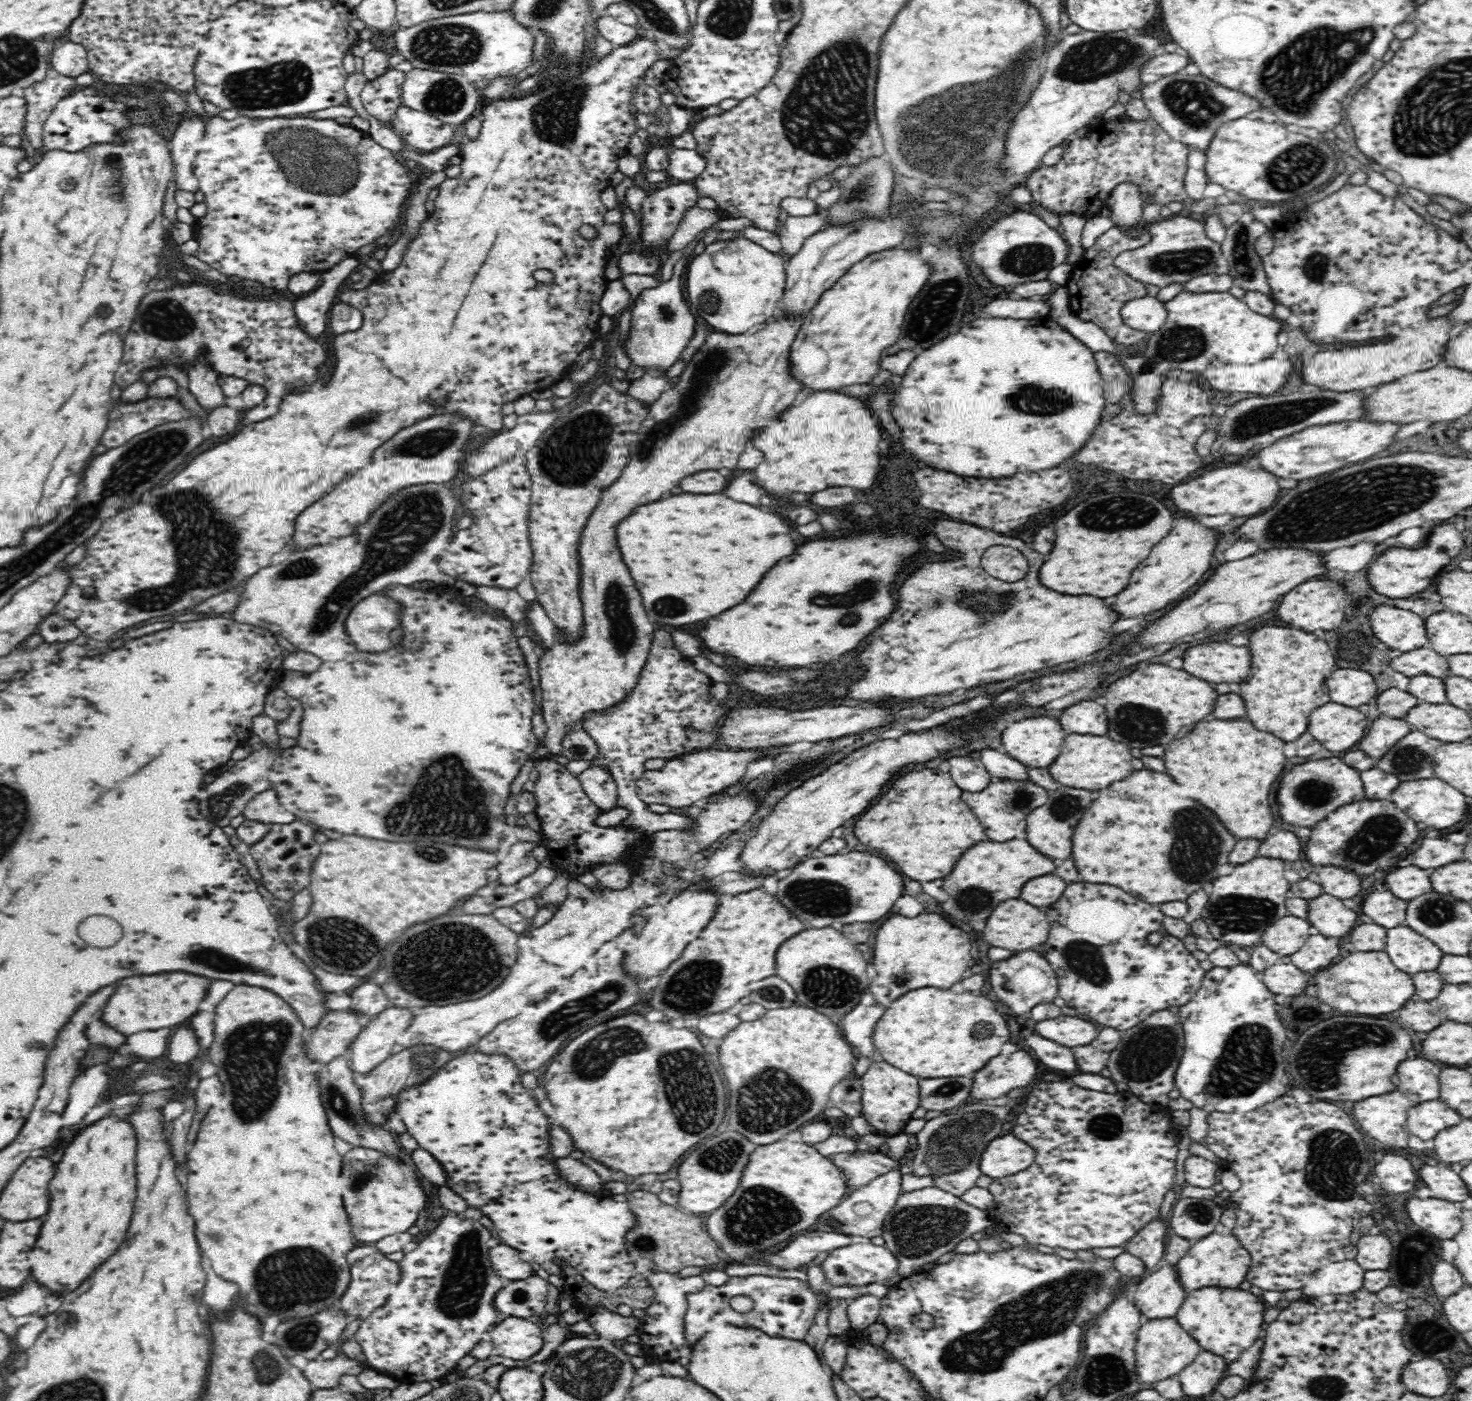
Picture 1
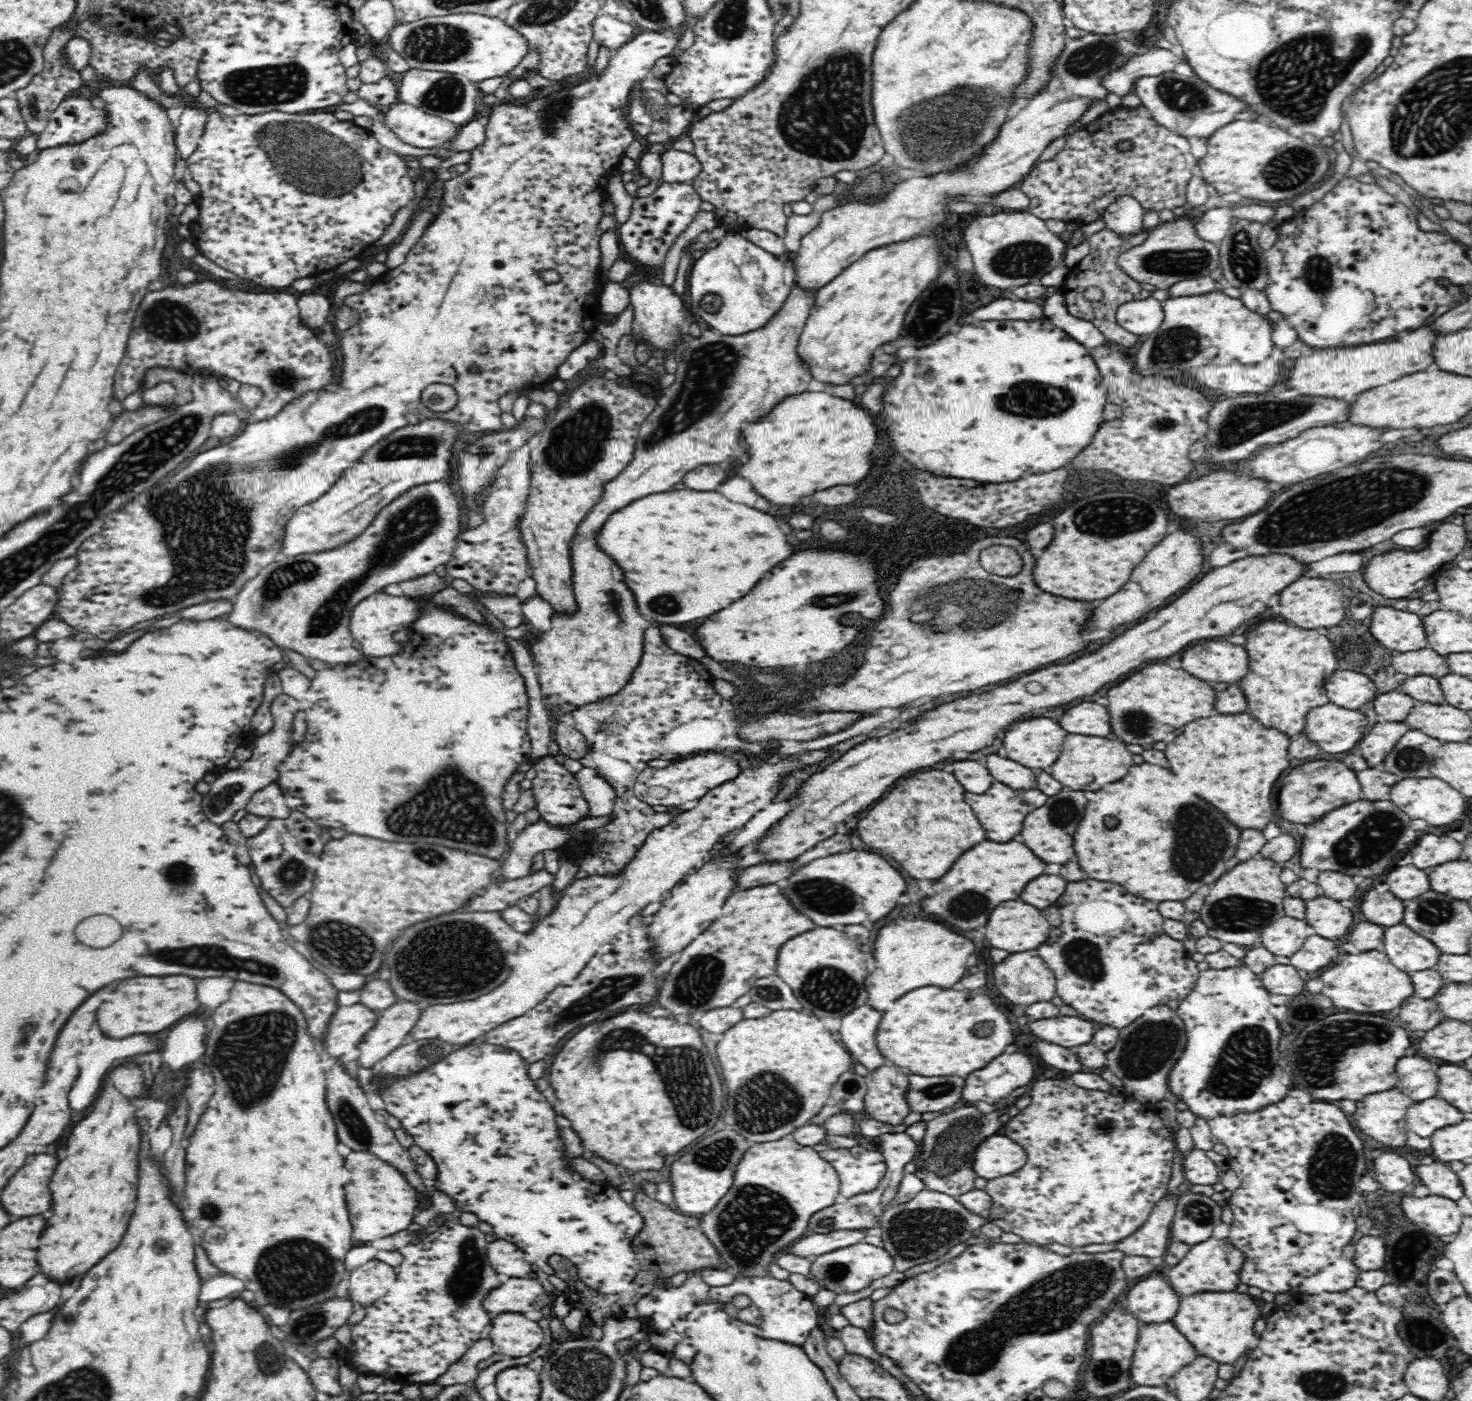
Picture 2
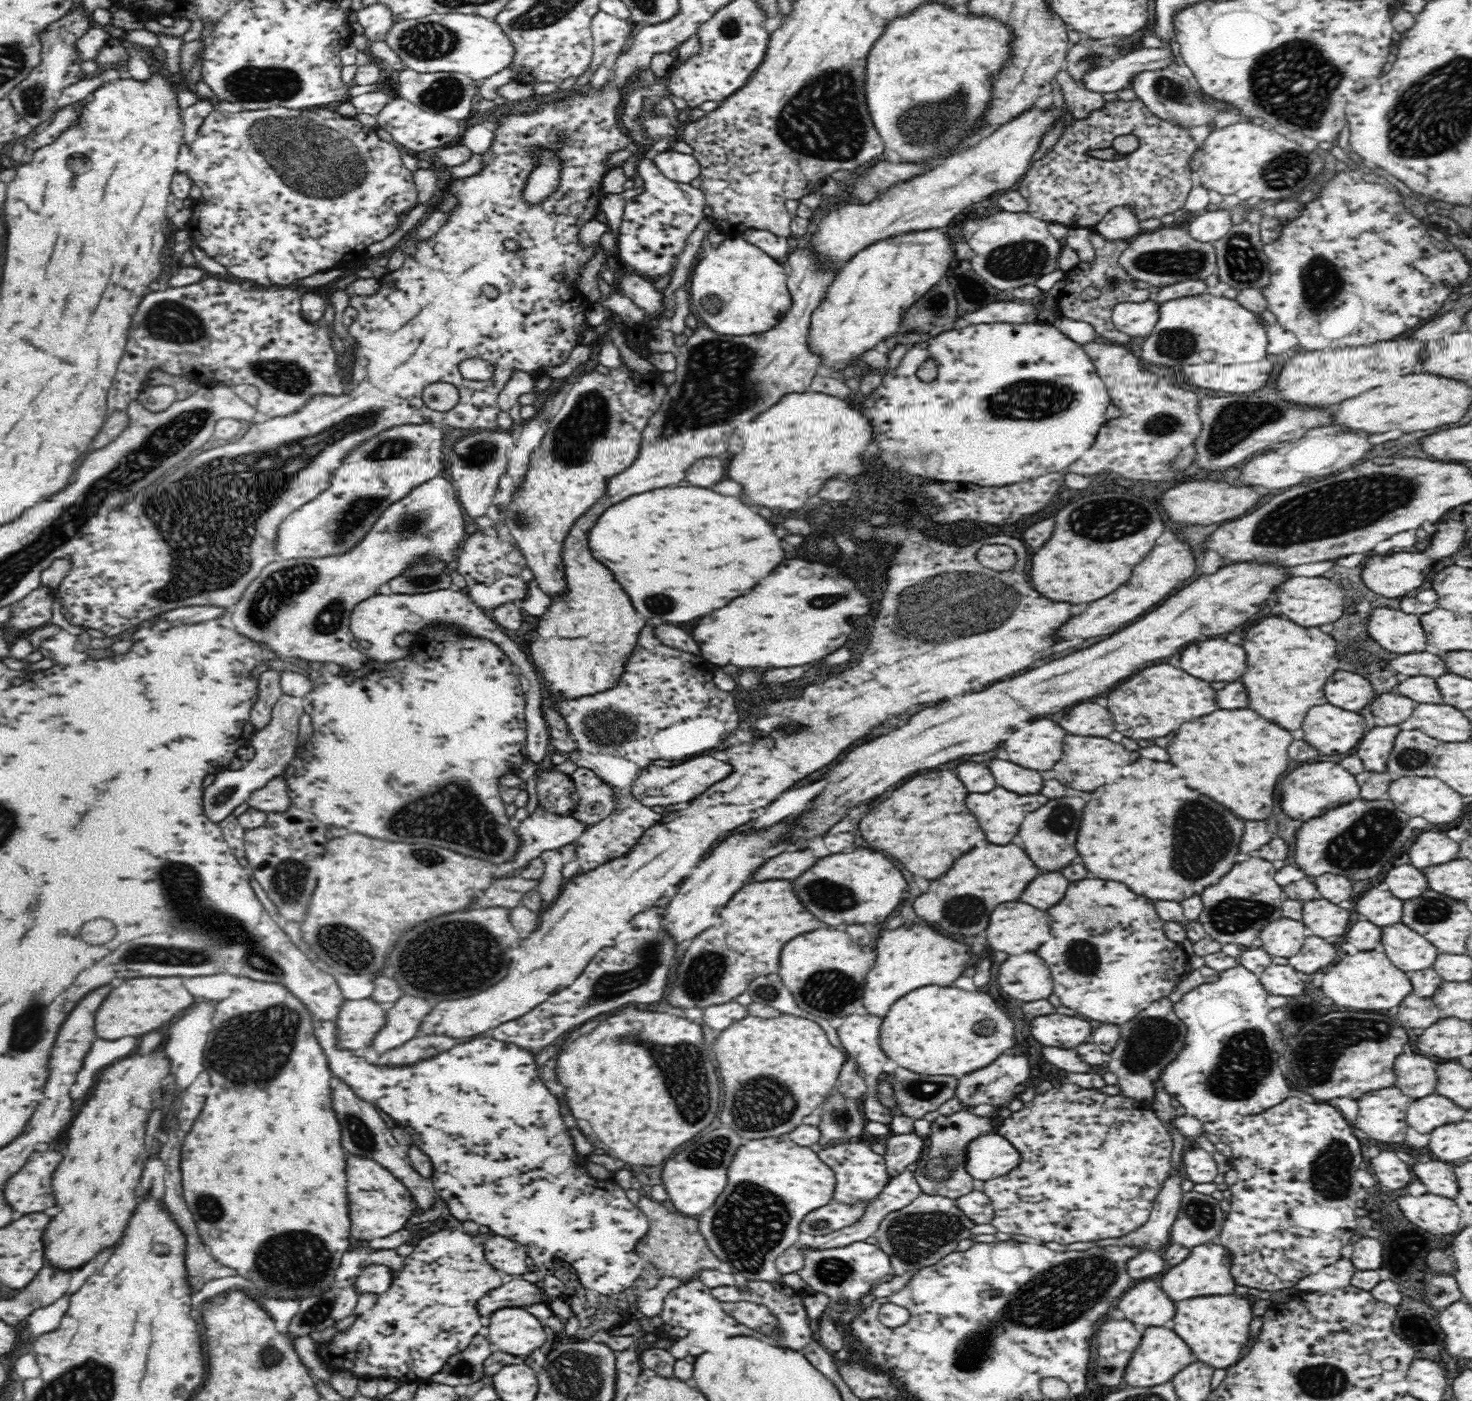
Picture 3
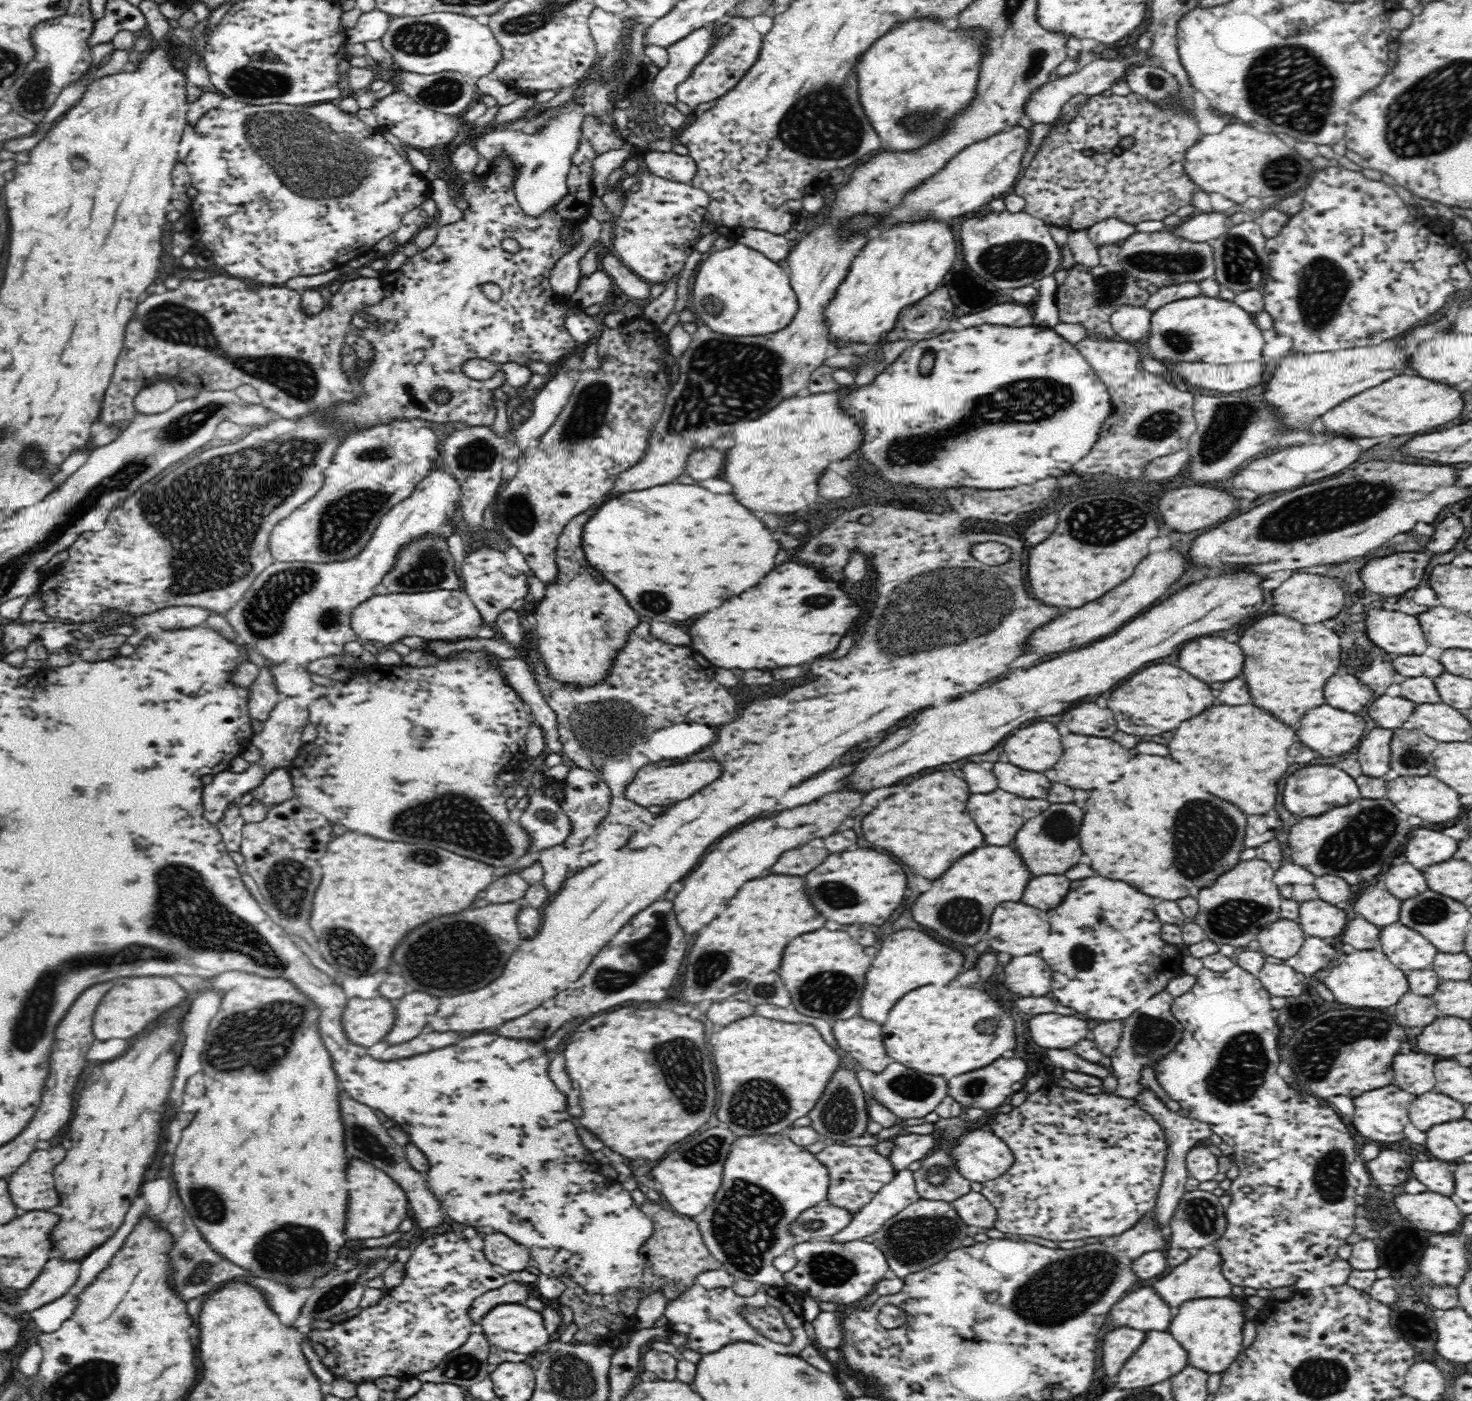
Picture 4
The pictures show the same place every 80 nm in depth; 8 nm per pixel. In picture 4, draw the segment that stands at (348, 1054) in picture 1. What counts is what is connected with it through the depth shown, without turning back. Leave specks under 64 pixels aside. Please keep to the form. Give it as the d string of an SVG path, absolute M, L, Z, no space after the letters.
M381 995L347 999L343 1014L347 1038L366 1048L384 1040L395 1023L395 1002Z

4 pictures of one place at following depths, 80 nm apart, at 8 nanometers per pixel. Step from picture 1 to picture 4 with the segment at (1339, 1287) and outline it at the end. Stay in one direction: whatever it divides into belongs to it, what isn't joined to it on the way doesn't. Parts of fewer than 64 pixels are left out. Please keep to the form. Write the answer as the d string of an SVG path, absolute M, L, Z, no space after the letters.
M1337 1259L1326 1267L1318 1268L1298 1280L1300 1291L1317 1291L1328 1286L1339 1286L1348 1281L1352 1266L1346 1261Z

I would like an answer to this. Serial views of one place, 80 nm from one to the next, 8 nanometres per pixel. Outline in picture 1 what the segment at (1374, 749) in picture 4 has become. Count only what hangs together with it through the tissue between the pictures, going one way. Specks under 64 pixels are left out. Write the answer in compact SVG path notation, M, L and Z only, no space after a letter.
M1378 718L1358 748L1376 762L1412 730L1409 722L1398 718Z

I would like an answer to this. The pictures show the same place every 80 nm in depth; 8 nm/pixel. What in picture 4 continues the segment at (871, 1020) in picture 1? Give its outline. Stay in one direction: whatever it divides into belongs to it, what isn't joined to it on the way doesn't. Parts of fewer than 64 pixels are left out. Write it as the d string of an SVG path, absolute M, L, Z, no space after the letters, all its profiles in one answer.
M859 1015L832 1022L832 1032L840 1048L860 1062L864 1070L882 1072L895 1060L887 1055L882 1027Z

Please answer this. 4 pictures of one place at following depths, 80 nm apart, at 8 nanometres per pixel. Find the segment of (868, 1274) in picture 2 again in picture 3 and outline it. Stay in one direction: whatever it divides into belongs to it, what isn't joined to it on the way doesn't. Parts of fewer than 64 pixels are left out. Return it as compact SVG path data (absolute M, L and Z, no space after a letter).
M859 1241L843 1248L812 1249L810 1246L800 1248L804 1257L804 1266L794 1273L800 1276L802 1283L811 1292L820 1292L830 1297L832 1304L840 1300L861 1300L872 1293L878 1280L884 1276L893 1275L888 1254L878 1246Z

